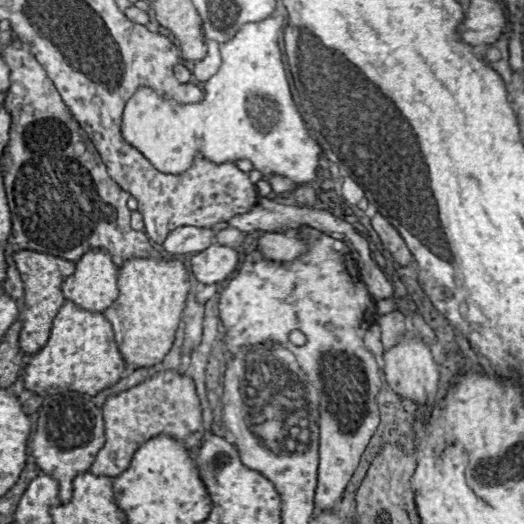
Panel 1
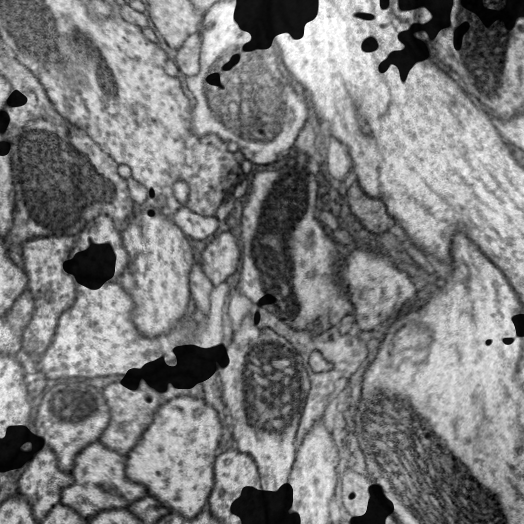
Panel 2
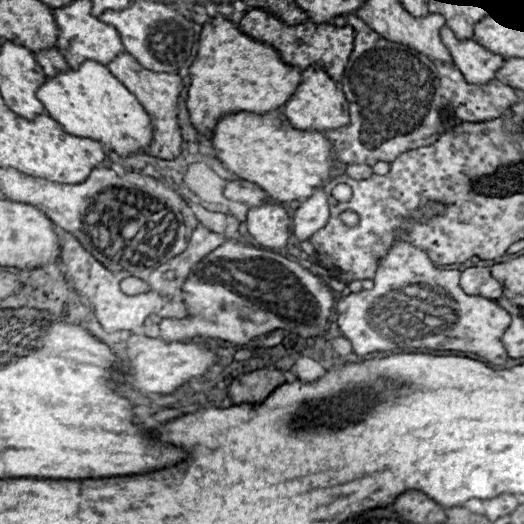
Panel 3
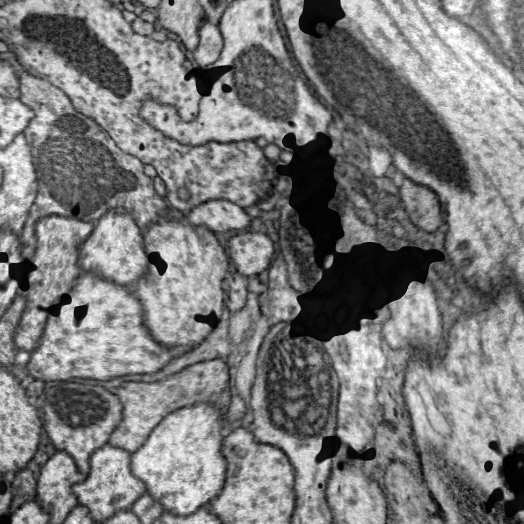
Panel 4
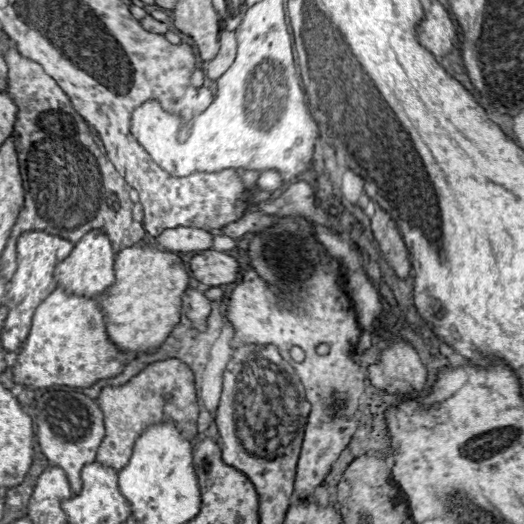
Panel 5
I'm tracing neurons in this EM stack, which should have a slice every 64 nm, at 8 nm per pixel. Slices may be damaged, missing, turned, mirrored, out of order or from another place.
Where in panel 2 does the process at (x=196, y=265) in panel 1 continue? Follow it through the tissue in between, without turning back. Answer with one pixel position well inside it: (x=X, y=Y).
(x=222, y=260)

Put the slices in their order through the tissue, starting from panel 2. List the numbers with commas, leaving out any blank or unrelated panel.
2, 3, 4, 5, 1

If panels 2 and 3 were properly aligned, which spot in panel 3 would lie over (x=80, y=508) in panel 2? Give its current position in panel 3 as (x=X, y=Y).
(x=67, y=14)

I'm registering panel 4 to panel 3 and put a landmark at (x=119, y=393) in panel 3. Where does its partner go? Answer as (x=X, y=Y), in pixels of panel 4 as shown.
(x=441, y=326)

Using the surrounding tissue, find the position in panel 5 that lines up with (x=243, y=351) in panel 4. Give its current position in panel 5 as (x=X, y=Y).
(x=207, y=354)

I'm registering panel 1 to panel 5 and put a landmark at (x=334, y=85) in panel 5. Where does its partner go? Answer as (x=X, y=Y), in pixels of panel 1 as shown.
(x=342, y=116)

